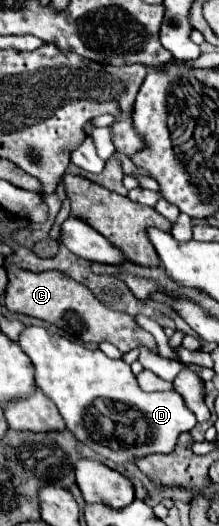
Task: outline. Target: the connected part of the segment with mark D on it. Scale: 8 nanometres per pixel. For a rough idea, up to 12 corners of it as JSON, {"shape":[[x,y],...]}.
{"shape":[[26,327],[36,385],[124,465],[172,453],[196,415],[130,365]]}

